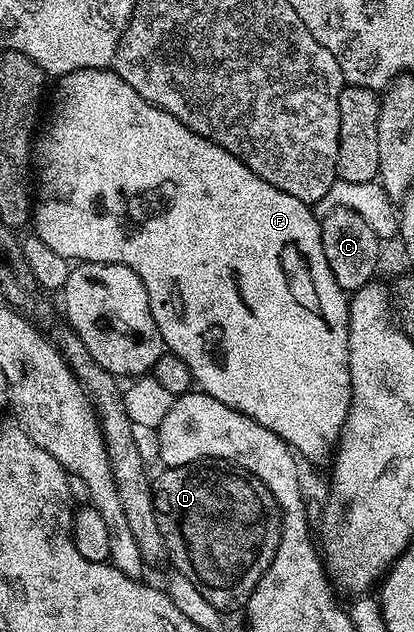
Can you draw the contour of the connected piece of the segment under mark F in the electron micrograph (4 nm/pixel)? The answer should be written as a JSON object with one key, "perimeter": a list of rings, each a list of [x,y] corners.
{"perimeter":[[[111,68],[74,71],[59,78],[55,85],[56,94],[52,97],[52,110],[48,113],[48,129],[41,128],[34,141],[34,177],[38,184],[34,189],[30,225],[36,228],[33,229],[35,236],[40,237],[46,247],[68,258],[69,262],[108,261],[111,265],[125,265],[134,270],[148,292],[150,311],[154,315],[154,323],[158,323],[165,350],[178,355],[178,359],[190,367],[199,392],[262,423],[262,427],[274,431],[274,435],[282,438],[303,460],[305,457],[316,465],[324,460],[327,462],[344,432],[344,423],[352,406],[352,376],[348,370],[350,297],[342,287],[338,287],[330,271],[330,263],[326,263],[320,221],[312,214],[313,206],[302,203],[302,199],[294,199],[294,195],[286,195],[286,191],[278,191],[278,187],[270,187],[266,179],[254,175],[254,171],[230,155],[230,151],[190,131],[186,123],[142,99],[142,95],[138,95],[138,91],[134,91],[134,87],[130,87],[130,83],[126,83],[126,79],[119,77]]]}

